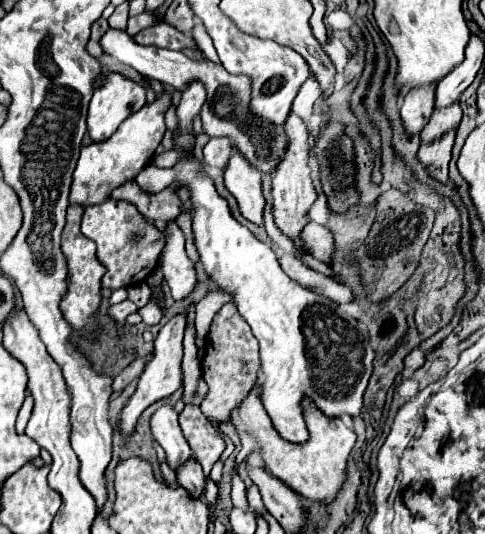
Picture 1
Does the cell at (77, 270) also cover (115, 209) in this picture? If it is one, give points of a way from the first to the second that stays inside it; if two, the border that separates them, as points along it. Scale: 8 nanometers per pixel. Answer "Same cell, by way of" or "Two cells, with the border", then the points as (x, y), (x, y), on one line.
Two cells, with the border (84, 207), (84, 213), (81, 217), (82, 234), (97, 244), (98, 260), (106, 267), (106, 273), (101, 279), (101, 289)

